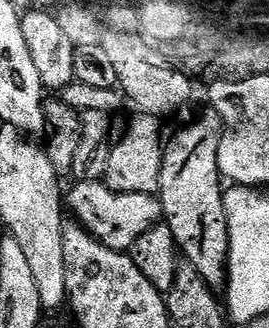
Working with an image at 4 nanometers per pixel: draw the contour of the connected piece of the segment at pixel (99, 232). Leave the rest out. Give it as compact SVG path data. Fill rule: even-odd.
M81 180L72 183L72 185L71 192L69 188L65 196L65 204L69 209L70 215L71 212L75 215L72 217L90 236L97 238L102 244L118 252L130 253L133 242L137 242L137 238L141 238L141 234L145 234L145 230L149 230L154 224L158 224L163 220L163 207L158 195L115 192L106 182L98 180Z

